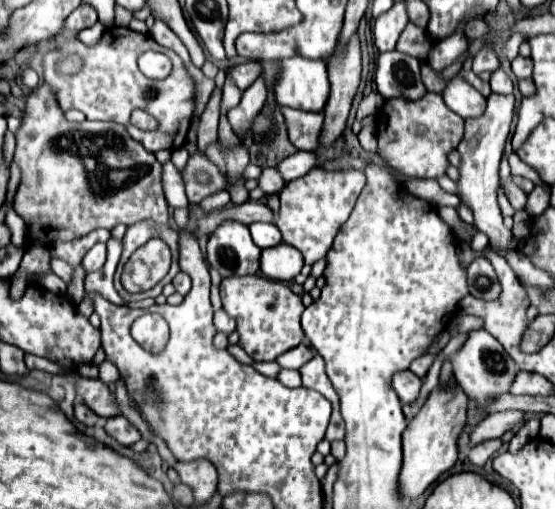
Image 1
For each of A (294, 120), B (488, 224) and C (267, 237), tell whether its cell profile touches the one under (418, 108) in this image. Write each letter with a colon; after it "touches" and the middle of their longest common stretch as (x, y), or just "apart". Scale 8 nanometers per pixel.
A: apart
B: touches (462, 135)
C: apart

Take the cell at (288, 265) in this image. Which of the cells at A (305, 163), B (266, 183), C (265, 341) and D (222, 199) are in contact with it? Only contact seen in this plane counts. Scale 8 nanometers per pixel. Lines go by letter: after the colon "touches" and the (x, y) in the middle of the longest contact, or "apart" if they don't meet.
A: apart
B: apart
C: touches (272, 279)
D: apart

